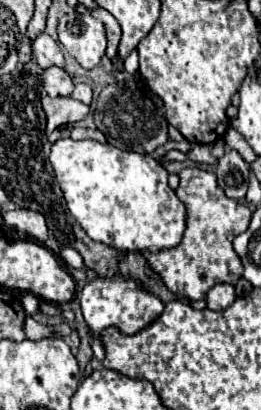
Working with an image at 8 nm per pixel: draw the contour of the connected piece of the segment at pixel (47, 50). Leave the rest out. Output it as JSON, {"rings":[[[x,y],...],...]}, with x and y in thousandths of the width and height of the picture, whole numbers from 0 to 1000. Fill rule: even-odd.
{"rings":[[[161,80],[161,85],[123,105],[123,139],[146,149],[146,159],[153,159],[161,168],[184,168],[184,163],[207,163],[207,159],[230,163],[230,168],[253,163],[245,129],[230,124],[222,105],[215,105],[192,85],[176,85],[176,80]]]}

